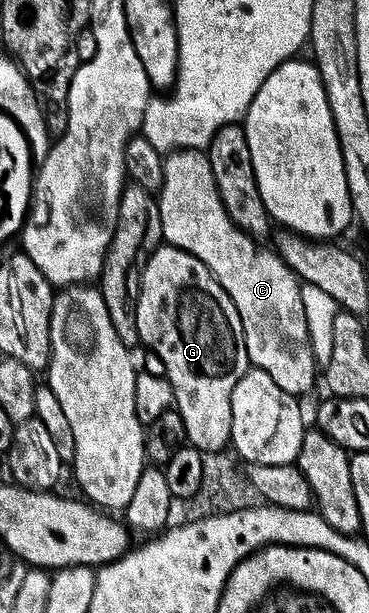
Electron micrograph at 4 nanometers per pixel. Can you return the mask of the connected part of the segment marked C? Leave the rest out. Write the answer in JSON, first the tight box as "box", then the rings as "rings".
{"box":[157,148,316,395],"rings":[[[177,148],[173,152],[165,154],[163,160],[163,185],[157,194],[158,206],[160,207],[160,219],[162,220],[162,240],[167,245],[174,245],[178,249],[183,249],[192,254],[196,259],[200,259],[212,271],[212,275],[220,283],[220,287],[224,287],[224,291],[228,291],[228,295],[232,299],[232,303],[236,307],[236,311],[240,315],[240,323],[244,327],[244,339],[246,340],[246,350],[250,356],[250,364],[255,369],[263,369],[272,377],[273,382],[284,391],[293,395],[301,395],[306,393],[314,385],[314,369],[316,370],[316,362],[313,355],[313,348],[310,346],[310,336],[308,335],[308,323],[304,319],[304,303],[300,299],[300,291],[302,285],[297,277],[286,264],[278,256],[273,248],[261,249],[259,242],[244,230],[238,228],[234,224],[234,220],[228,215],[228,211],[224,207],[224,203],[218,194],[216,187],[216,179],[212,175],[212,167],[210,166],[209,156],[205,152],[197,149]]]}

